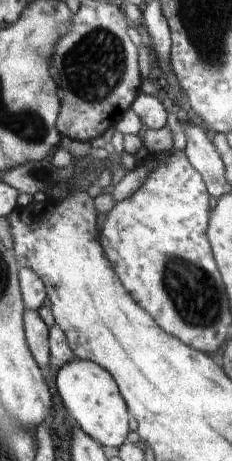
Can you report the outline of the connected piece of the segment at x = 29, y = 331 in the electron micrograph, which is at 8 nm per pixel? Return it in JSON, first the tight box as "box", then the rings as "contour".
{"box":[24,309,49,368],"contour":[[[24,309],[24,330],[28,348],[40,368],[49,366],[49,328],[42,322],[39,312]]]}

